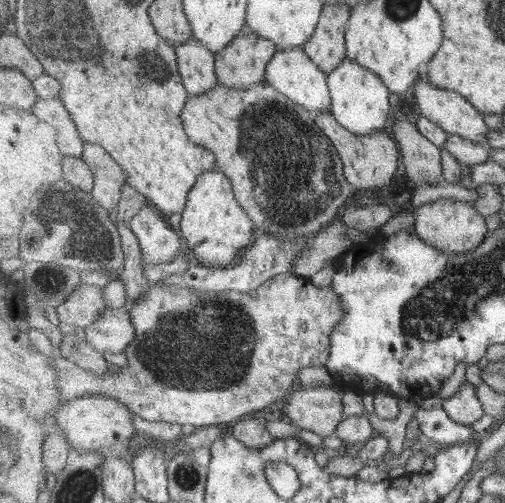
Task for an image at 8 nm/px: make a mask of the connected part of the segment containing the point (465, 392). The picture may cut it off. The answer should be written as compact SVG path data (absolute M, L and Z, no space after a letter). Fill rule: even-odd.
M465 382L456 393L445 399L442 405L449 418L463 426L470 426L486 414L477 387L469 382Z

